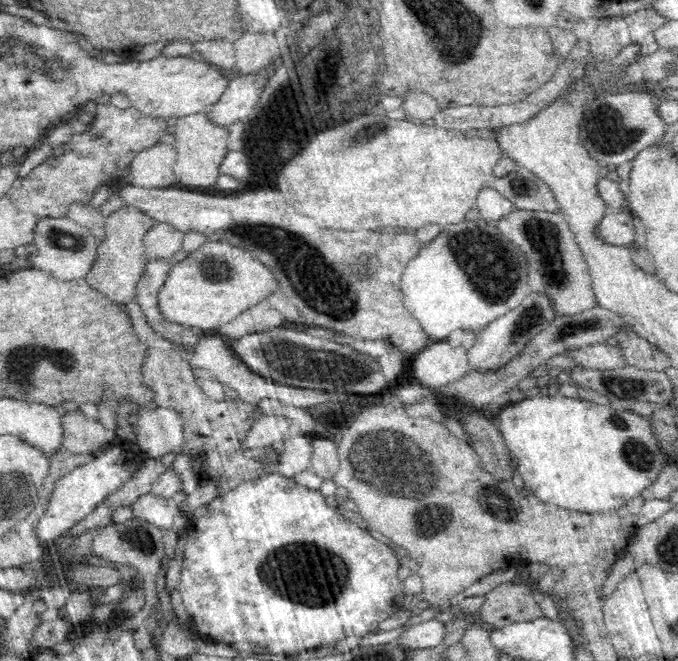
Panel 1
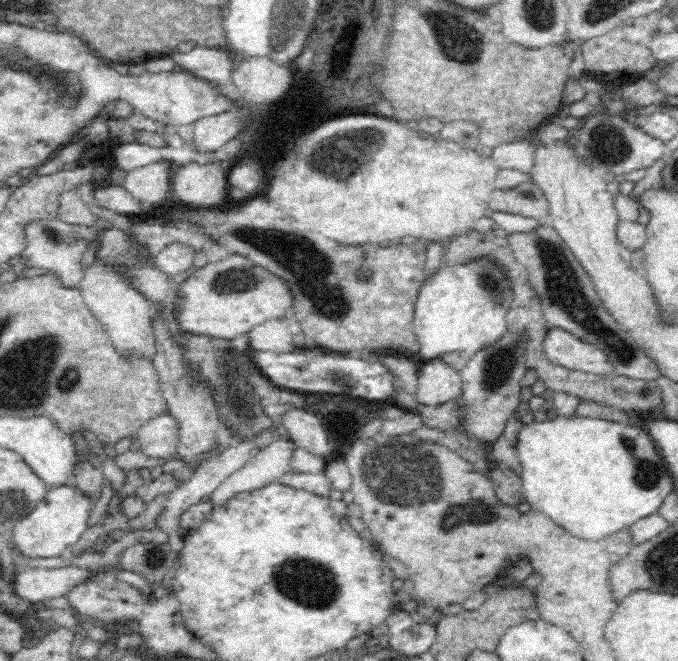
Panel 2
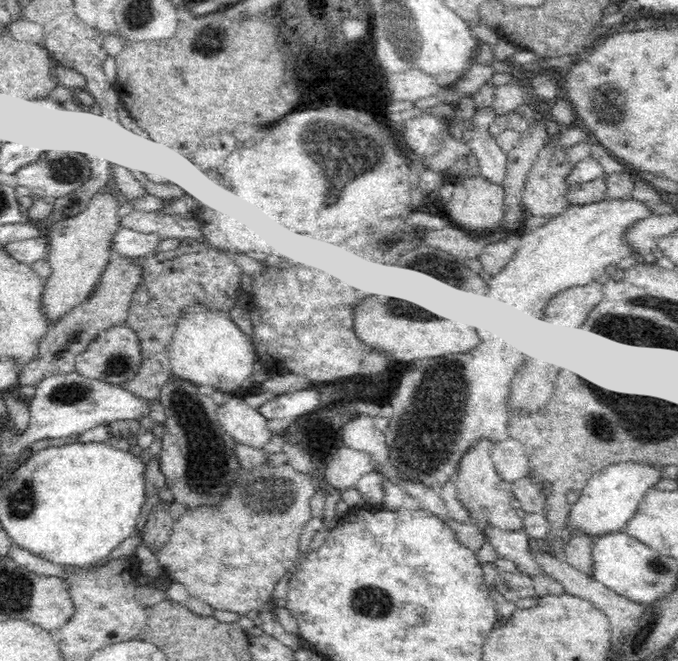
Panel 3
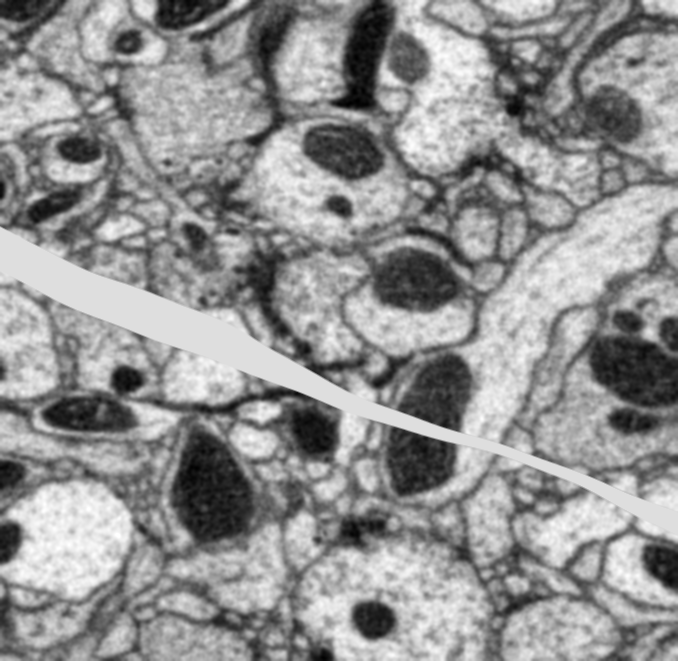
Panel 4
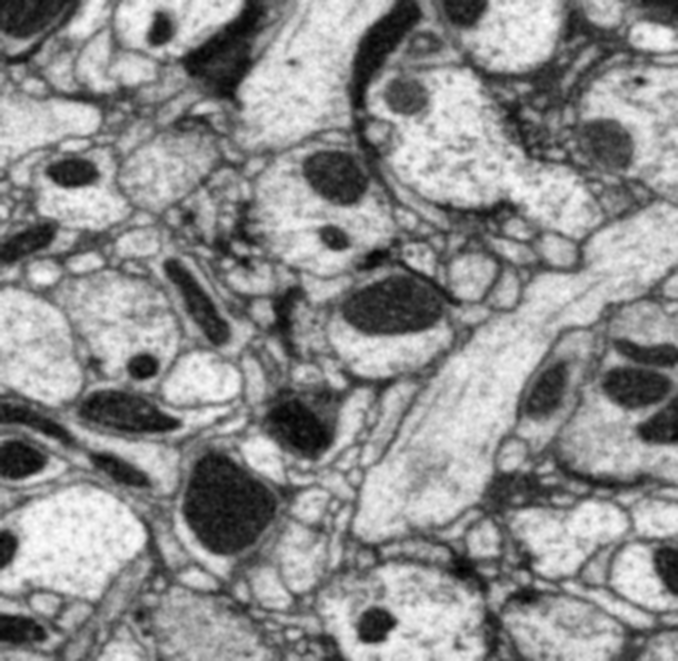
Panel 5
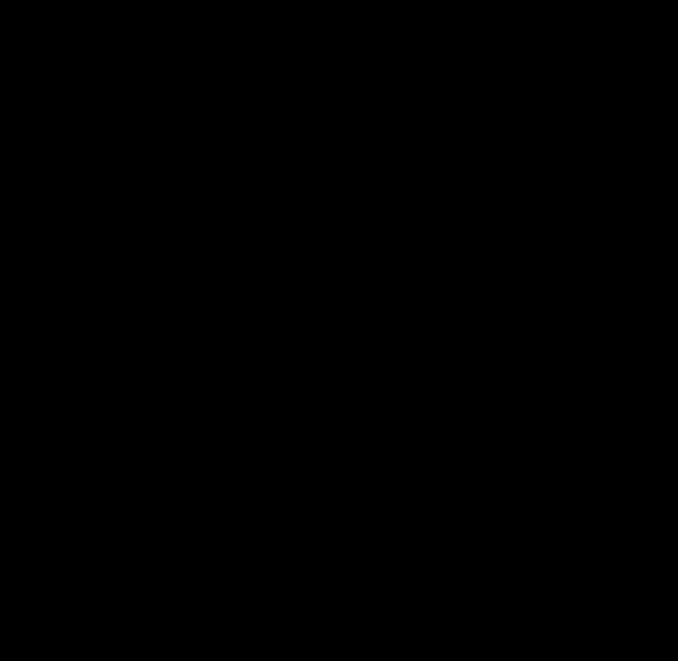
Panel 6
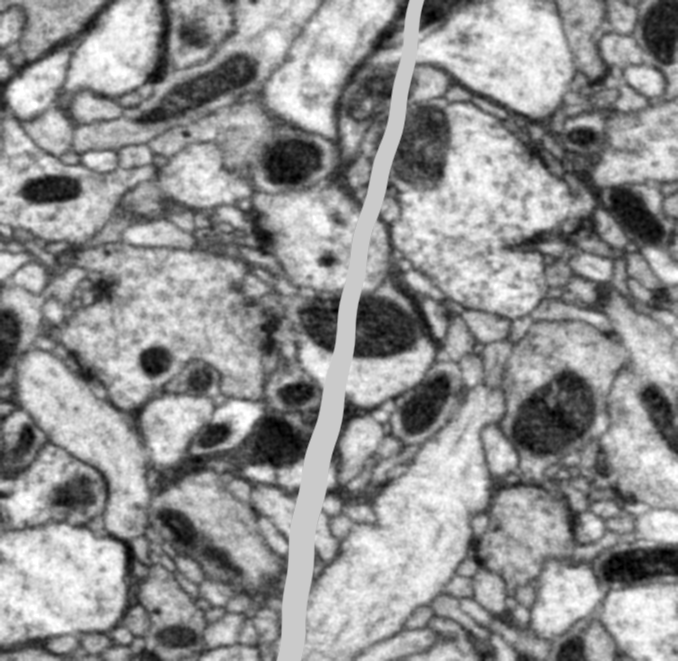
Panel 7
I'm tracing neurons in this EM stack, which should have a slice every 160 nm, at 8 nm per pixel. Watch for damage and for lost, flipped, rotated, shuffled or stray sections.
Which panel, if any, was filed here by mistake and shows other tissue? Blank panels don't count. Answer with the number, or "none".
none

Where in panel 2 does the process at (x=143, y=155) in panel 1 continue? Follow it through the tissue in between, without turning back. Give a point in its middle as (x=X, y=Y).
(x=150, y=184)

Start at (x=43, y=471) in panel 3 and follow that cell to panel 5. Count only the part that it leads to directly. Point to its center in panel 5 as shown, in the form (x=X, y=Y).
(x=76, y=541)

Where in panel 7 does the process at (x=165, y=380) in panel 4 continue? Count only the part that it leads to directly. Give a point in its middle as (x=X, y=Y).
(x=166, y=425)

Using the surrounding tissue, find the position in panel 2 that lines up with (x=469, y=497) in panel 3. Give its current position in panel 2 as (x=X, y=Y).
(x=202, y=482)

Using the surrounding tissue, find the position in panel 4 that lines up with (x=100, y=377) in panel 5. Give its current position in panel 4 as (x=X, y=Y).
(x=94, y=392)

